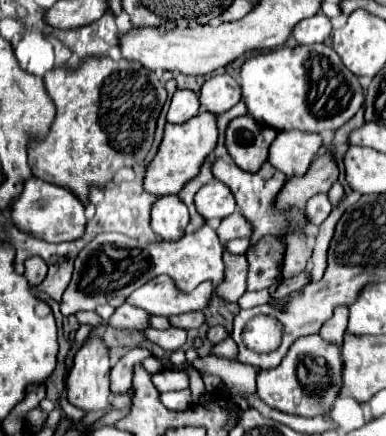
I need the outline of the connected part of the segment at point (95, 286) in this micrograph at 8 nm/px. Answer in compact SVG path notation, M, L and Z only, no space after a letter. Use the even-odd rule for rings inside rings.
M207 224L177 242L143 244L123 234L99 234L81 250L75 260L73 280L61 298L61 314L71 316L79 310L95 310L99 304L117 308L135 288L141 286L141 276L145 274L167 274L181 292L191 292L205 280L213 282L213 286L219 286L221 280L225 280L221 256L223 246L215 230Z

